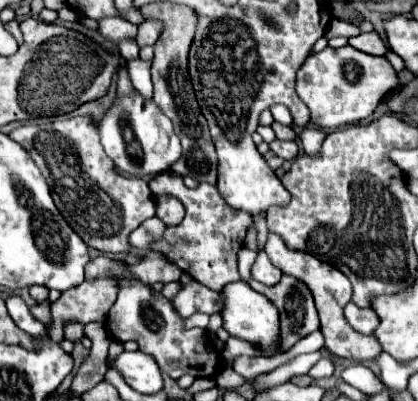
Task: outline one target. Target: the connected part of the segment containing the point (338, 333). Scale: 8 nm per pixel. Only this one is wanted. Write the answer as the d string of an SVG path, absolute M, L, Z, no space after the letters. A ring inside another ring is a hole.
M268 234L268 242L266 242L266 254L268 258L272 260L272 264L276 268L280 268L284 274L290 274L302 282L308 284L308 288L312 290L314 294L314 300L316 300L316 308L318 308L318 314L320 314L320 324L322 324L322 334L324 334L324 348L334 354L334 356L340 356L340 358L348 358L348 360L354 360L354 362L362 362L362 360L374 360L374 356L380 354L380 344L374 336L364 336L364 334L358 334L356 330L352 330L352 326L346 322L344 318L344 306L350 302L350 296L352 296L352 286L350 286L350 280L346 280L346 276L326 264L326 262L320 262L318 258L306 254L306 252L298 252L298 250L290 250L286 248L284 240L278 236L278 234Z

